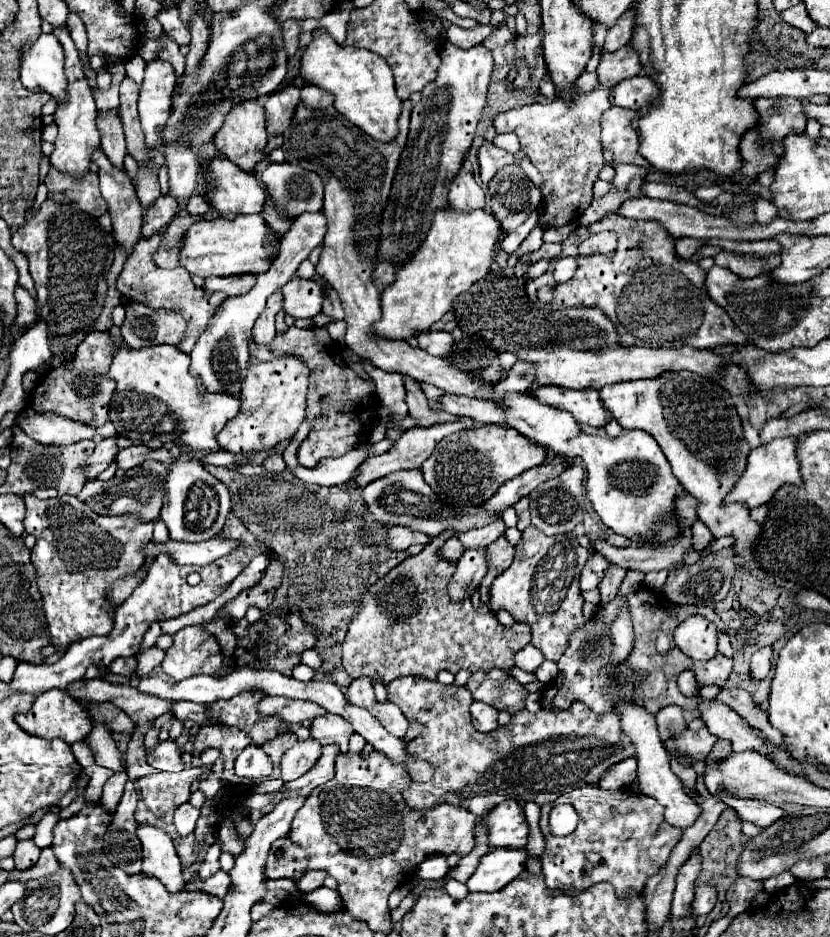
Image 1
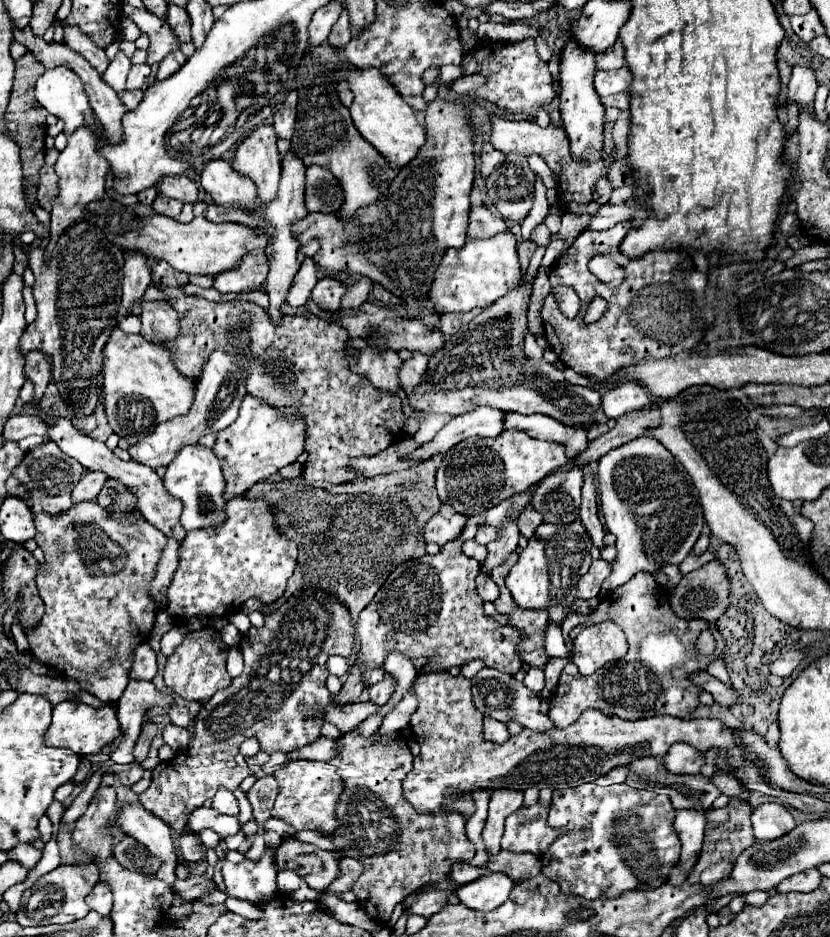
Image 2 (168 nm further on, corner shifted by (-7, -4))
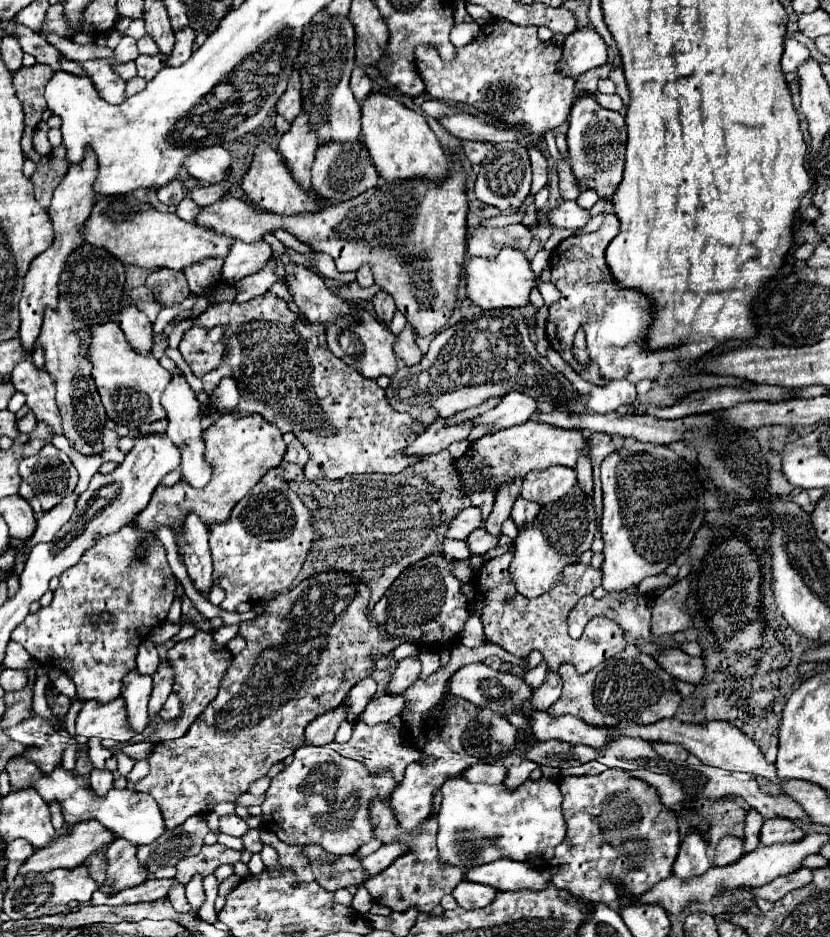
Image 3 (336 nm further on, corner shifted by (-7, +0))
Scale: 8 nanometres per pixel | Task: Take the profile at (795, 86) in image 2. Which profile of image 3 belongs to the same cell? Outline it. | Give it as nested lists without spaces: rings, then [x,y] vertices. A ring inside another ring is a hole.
[[[785,40],[785,52],[783,52],[781,58],[781,67],[784,70],[789,70],[791,72],[797,72],[799,68],[799,64],[803,62],[803,60],[807,60],[809,58],[809,50],[801,44],[801,42],[797,42],[797,40]]]

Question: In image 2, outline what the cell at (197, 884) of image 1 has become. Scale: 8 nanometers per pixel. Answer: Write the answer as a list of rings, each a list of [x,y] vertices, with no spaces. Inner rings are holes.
[[[191,874],[185,880],[177,880],[171,888],[175,888],[175,892],[179,892],[181,896],[187,896],[189,900],[195,900],[195,898],[203,898],[205,894],[211,894],[213,890],[217,890],[217,884],[209,880],[205,874],[197,874],[197,876]]]

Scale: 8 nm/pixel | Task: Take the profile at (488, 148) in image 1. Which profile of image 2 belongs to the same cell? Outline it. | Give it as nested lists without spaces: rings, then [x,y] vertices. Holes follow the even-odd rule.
[[[485,142],[481,146],[481,174],[483,174],[483,178],[491,176],[495,172],[495,168],[499,164],[503,164],[503,160],[505,160],[505,154],[495,150],[489,142]]]

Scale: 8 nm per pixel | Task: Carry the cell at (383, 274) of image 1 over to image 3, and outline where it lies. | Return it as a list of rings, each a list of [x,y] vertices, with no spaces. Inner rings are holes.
[[[381,290],[381,292],[373,298],[373,310],[375,310],[375,316],[377,316],[385,326],[389,326],[389,322],[393,320],[393,312],[395,312],[393,296]]]

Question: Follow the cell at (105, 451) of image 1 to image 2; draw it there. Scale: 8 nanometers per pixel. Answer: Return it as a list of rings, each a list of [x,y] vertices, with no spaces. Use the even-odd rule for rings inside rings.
[[[87,470],[83,476],[81,476],[81,480],[79,480],[79,484],[73,488],[73,492],[71,492],[71,496],[73,496],[73,504],[77,504],[77,502],[81,502],[81,500],[93,500],[97,494],[99,494],[99,490],[103,488],[103,484],[107,482],[107,474],[105,472],[99,472],[99,470]]]

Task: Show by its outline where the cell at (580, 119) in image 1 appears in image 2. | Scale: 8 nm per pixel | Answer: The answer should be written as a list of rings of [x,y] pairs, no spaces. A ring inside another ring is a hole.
[[[493,118],[491,128],[493,128],[493,134],[491,134],[489,142],[493,144],[493,148],[497,148],[497,150],[501,150],[505,154],[509,154],[509,152],[517,152],[517,154],[523,154],[523,156],[539,154],[547,162],[547,166],[553,170],[553,174],[557,178],[559,206],[561,208],[567,210],[567,206],[571,202],[577,202],[577,204],[589,204],[589,202],[593,202],[595,184],[605,174],[605,162],[603,160],[595,160],[595,162],[577,162],[577,160],[573,160],[563,124],[549,122],[547,128],[541,128],[535,120]]]

